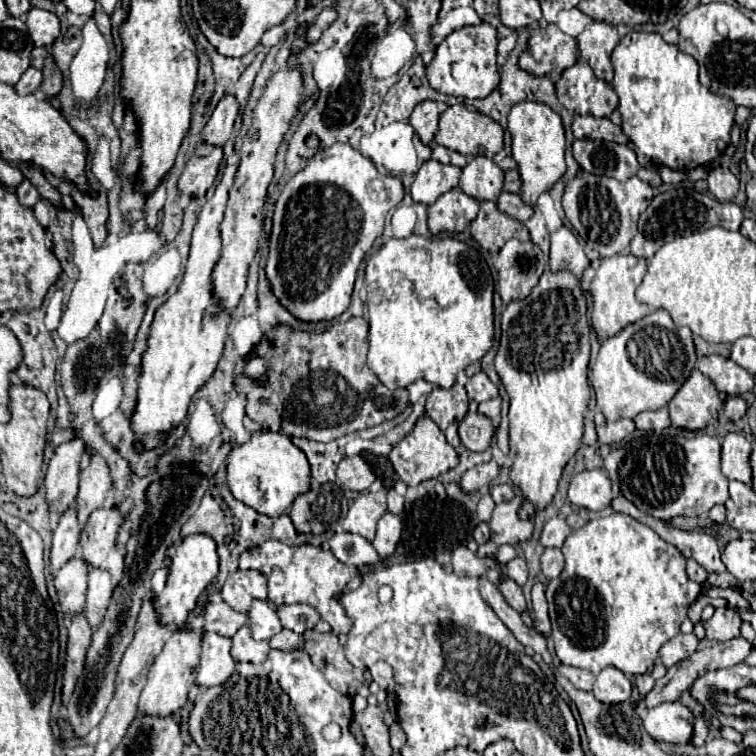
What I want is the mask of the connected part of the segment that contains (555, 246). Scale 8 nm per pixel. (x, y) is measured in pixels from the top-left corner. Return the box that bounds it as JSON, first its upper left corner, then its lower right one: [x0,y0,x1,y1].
[551,228,589,278]

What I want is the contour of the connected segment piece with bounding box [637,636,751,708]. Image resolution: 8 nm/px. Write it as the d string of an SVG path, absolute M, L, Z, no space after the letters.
M731 638L727 642L719 642L719 644L713 644L709 648L703 648L703 650L697 650L691 658L671 666L667 670L667 674L663 678L659 678L653 686L651 692L647 692L643 698L637 700L637 708L655 708L659 706L661 702L671 702L671 700L679 700L679 696L693 684L693 680L697 680L699 676L703 676L707 670L719 670L719 668L729 668L729 666L735 666L739 662L743 662L743 658L751 652L751 644L745 640L745 638Z

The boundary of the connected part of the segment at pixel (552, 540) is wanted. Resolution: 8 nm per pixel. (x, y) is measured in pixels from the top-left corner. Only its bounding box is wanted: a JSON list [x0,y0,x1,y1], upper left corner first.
[541,518,571,548]

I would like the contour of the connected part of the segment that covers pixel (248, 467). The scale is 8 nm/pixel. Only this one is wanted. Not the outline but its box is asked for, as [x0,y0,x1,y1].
[227,432,311,518]

